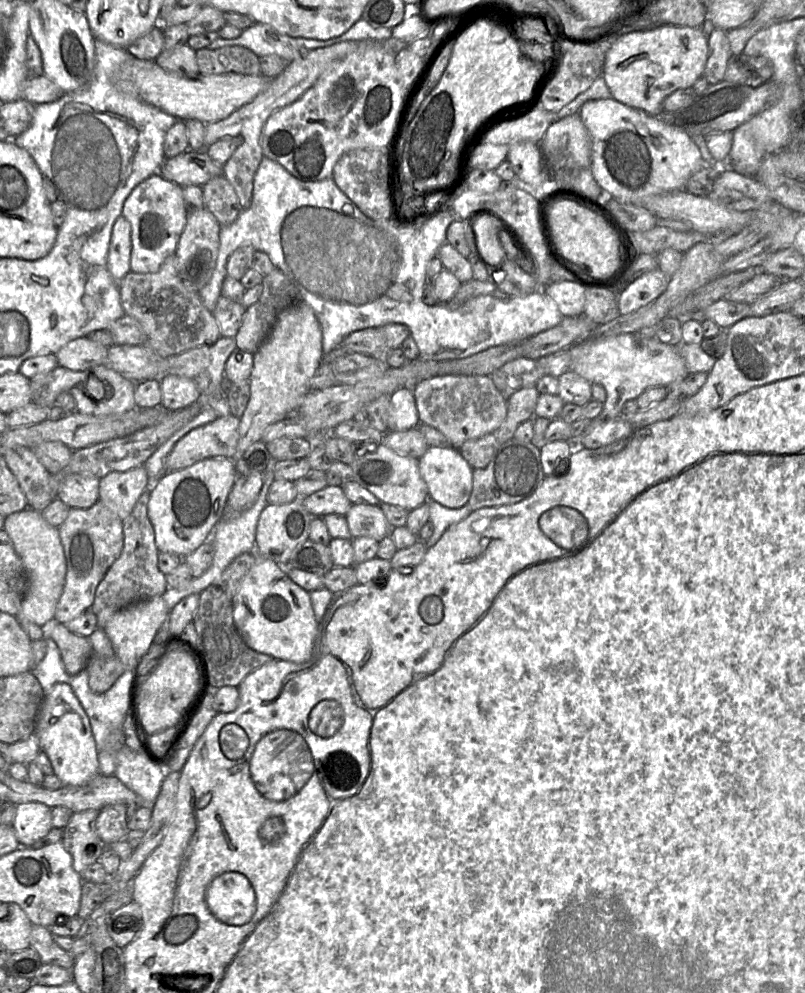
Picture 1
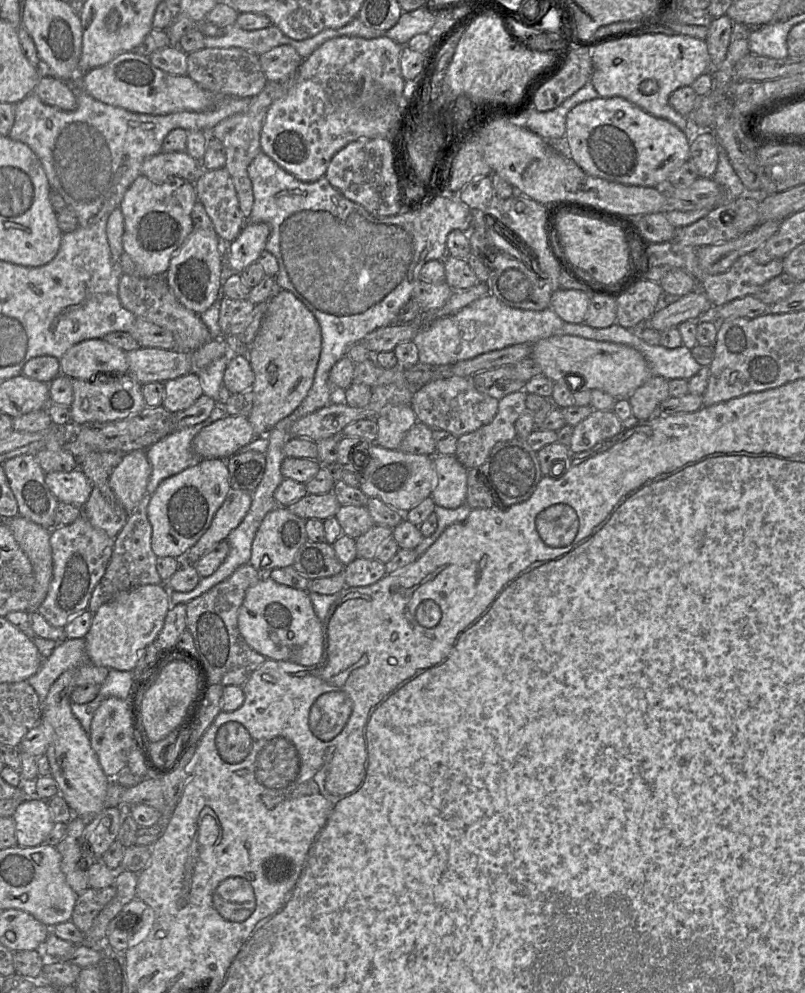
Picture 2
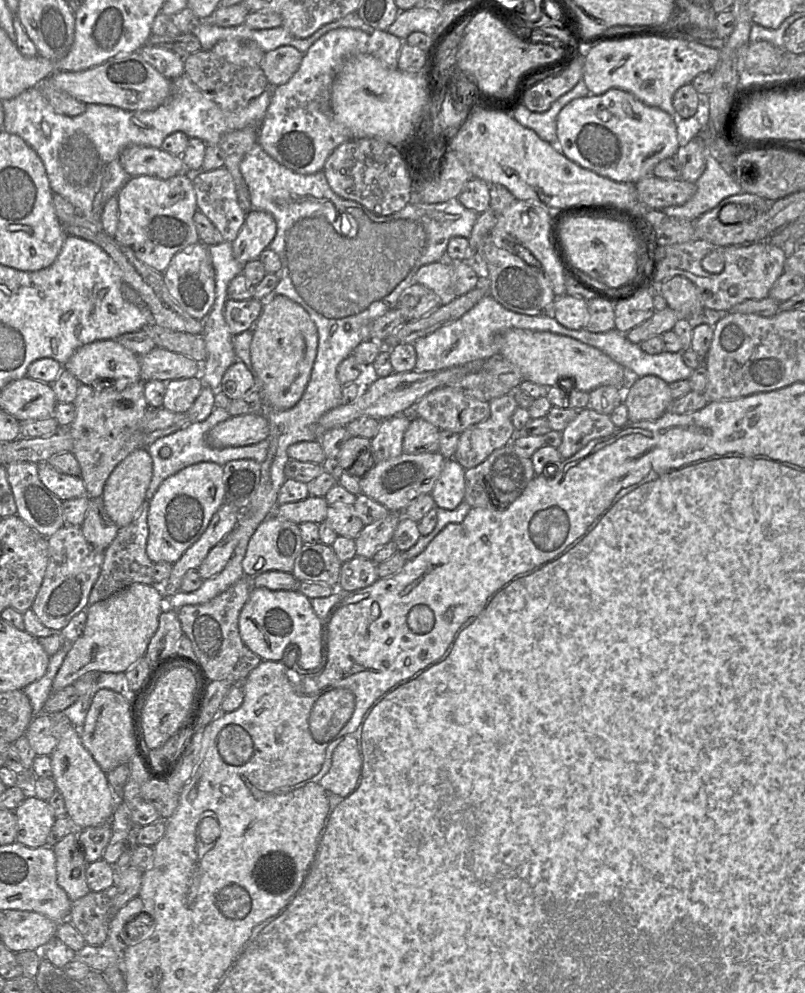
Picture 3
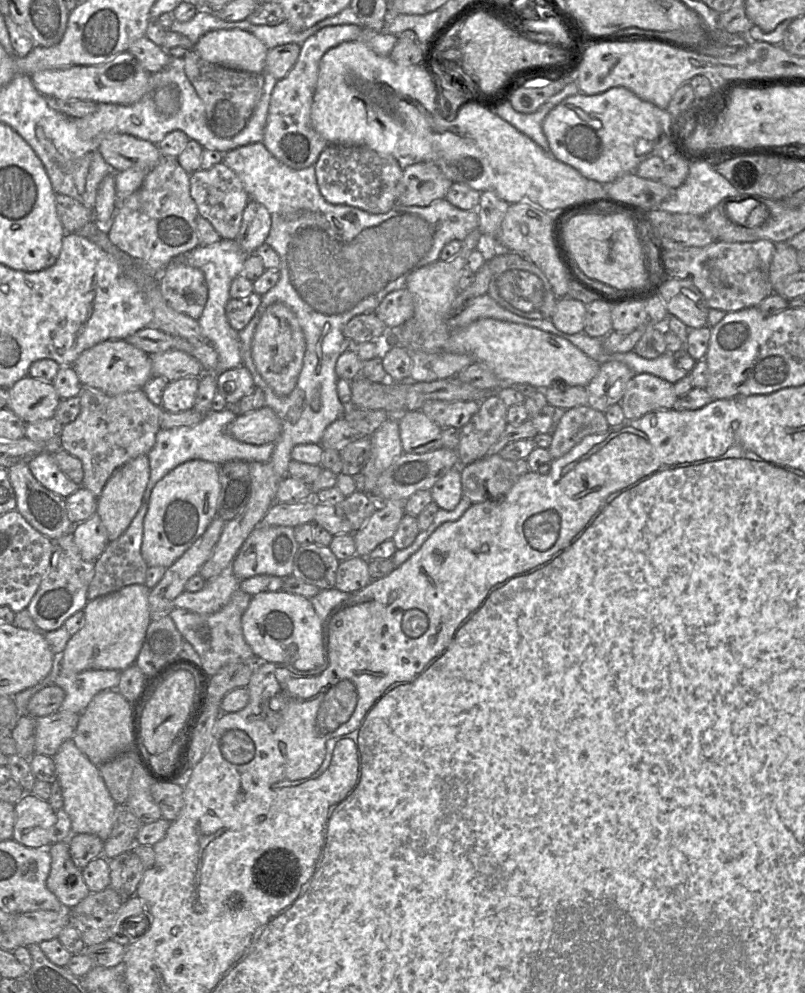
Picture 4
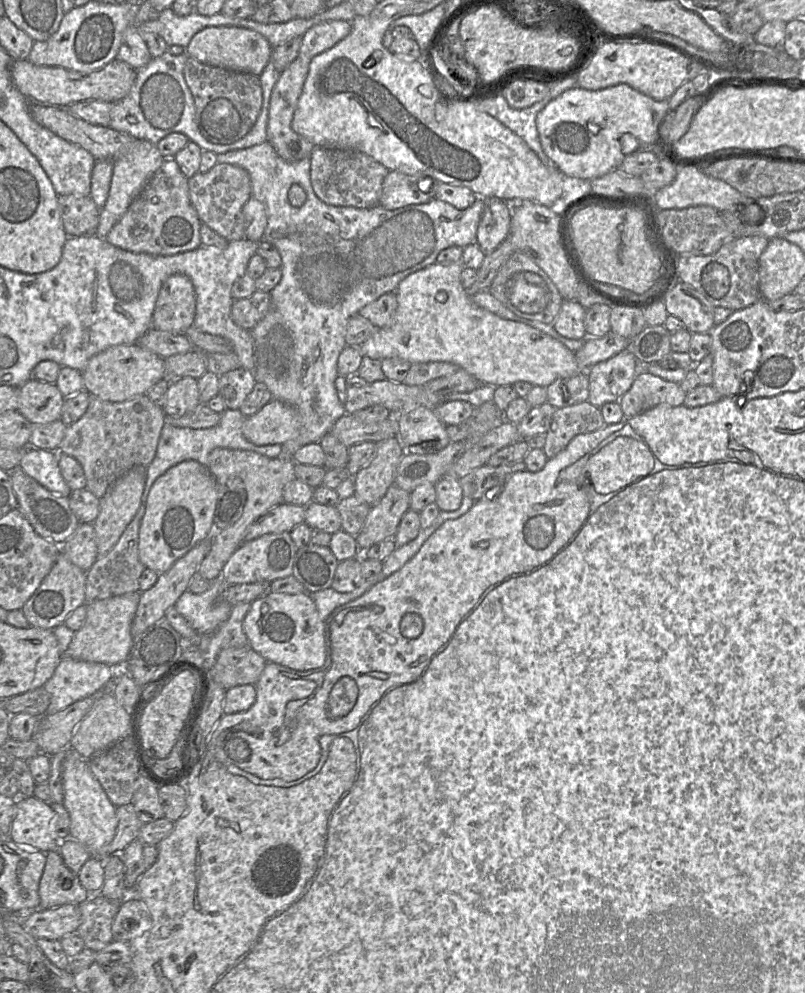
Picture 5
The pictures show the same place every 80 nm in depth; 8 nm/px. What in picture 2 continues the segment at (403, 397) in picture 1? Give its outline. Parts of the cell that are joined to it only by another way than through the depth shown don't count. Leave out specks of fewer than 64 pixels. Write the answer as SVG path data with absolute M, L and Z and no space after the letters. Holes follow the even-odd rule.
M411 404L389 407L377 417L378 436L375 444L391 450L399 449L406 433L418 419Z

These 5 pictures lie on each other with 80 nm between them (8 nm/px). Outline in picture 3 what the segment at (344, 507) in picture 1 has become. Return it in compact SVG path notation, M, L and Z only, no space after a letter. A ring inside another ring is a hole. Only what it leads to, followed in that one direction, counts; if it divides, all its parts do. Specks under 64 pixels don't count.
M309 495L306 499L298 502L278 504L273 515L296 524L304 522L320 524L326 520L328 506L324 497Z

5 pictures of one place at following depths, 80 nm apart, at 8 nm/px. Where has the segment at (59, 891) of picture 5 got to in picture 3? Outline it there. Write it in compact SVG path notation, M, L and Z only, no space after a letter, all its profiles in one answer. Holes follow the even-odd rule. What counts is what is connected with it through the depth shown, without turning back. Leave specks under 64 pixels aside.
M73 829L63 837L53 851L56 857L57 883L74 902L89 893L86 881L88 862L78 840L78 830Z

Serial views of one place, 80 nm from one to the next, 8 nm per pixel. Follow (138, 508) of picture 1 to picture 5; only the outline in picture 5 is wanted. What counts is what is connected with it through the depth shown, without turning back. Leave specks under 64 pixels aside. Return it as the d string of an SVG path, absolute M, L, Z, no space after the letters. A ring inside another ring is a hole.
M146 502L140 505L131 522L121 534L117 543L104 556L98 557L86 573L85 601L91 603L129 592L139 591L139 578L146 568L139 559L139 528L145 513Z

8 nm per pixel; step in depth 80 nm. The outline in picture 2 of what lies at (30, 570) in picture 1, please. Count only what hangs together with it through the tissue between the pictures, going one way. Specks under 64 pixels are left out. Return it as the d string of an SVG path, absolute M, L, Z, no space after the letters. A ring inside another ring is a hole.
M20 515L4 519L17 543L29 558L35 576L29 611L37 611L45 600L53 576L53 558L50 545L51 530Z

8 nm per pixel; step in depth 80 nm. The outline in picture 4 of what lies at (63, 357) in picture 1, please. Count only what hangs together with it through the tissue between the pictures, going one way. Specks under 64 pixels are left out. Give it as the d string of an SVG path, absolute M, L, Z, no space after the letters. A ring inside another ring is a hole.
M126 340L103 341L84 350L72 367L83 386L96 388L107 395L143 389L153 377L150 355Z

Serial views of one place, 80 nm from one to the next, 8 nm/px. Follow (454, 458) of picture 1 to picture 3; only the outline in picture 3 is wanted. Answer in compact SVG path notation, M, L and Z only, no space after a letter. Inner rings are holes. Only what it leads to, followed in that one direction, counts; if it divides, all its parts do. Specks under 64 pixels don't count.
M453 458L447 459L430 494L436 507L445 510L457 508L464 500L465 469Z

